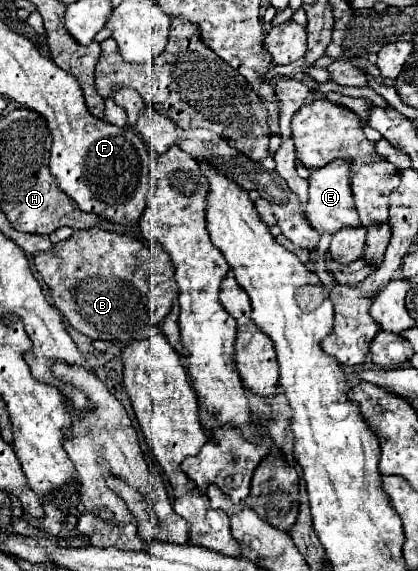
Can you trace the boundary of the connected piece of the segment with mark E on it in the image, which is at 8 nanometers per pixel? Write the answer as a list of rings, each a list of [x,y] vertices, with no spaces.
[[[332,161],[320,169],[314,169],[310,175],[310,191],[308,191],[308,207],[306,207],[306,217],[310,225],[320,231],[320,233],[336,233],[342,227],[358,227],[360,219],[354,209],[354,197],[352,197],[352,187],[350,187],[350,173],[352,163],[350,161]]]

